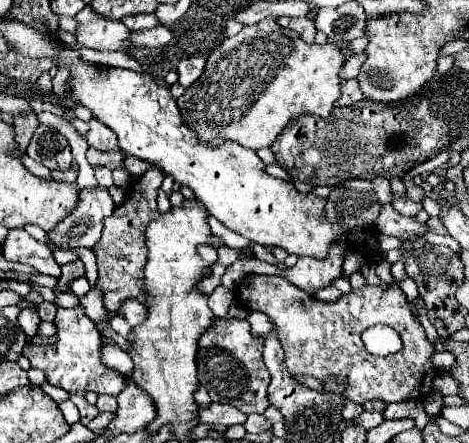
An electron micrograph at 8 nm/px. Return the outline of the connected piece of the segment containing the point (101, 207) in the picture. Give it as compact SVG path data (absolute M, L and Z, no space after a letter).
M103 187L95 191L83 189L79 197L79 207L51 231L47 231L47 239L55 249L91 249L101 237L103 219L115 209L109 191Z

